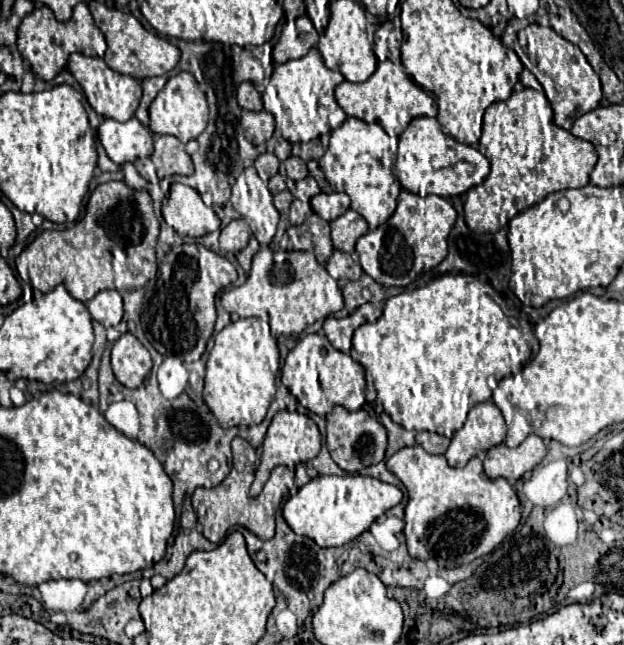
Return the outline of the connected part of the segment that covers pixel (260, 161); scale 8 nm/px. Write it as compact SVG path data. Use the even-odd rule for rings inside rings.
M262 153L262 155L256 159L254 167L256 167L260 179L262 179L262 181L268 181L272 175L278 173L280 161L278 161L278 157L276 157L274 153Z

